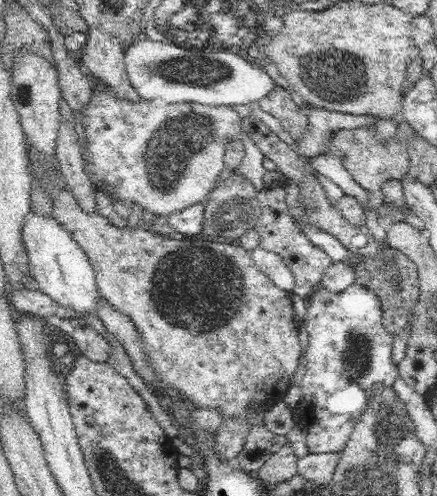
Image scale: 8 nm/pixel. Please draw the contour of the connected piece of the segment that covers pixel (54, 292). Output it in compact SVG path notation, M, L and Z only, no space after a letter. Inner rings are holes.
M30 209L23 220L22 238L29 258L29 270L36 286L56 303L72 307L75 311L97 314L100 294L95 281L95 272L87 254L73 239L70 231L56 218Z

